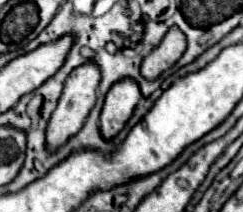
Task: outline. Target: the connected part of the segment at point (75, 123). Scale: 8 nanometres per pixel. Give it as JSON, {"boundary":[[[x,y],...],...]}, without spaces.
{"boundary":[[[85,63],[85,65],[71,71],[71,75],[65,81],[61,99],[59,99],[59,103],[57,103],[57,107],[55,107],[55,111],[53,111],[51,119],[49,119],[49,125],[47,125],[45,145],[47,145],[49,151],[55,151],[55,149],[63,147],[83,127],[83,123],[87,119],[87,113],[93,109],[93,105],[97,101],[99,79],[101,79],[101,73],[99,73],[95,63]]]}

